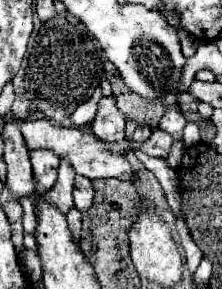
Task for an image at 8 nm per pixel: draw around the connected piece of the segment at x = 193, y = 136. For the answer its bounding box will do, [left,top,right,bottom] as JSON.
[183,122,199,146]

